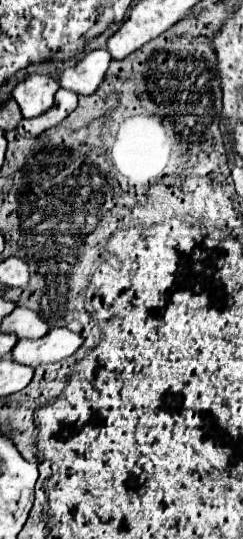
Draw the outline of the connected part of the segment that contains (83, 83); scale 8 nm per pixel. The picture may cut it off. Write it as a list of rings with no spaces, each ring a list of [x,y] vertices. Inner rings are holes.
[[[106,49],[90,51],[76,67],[66,69],[60,75],[60,87],[70,89],[78,95],[92,95],[98,91],[102,81],[106,79],[108,65],[112,55]]]

